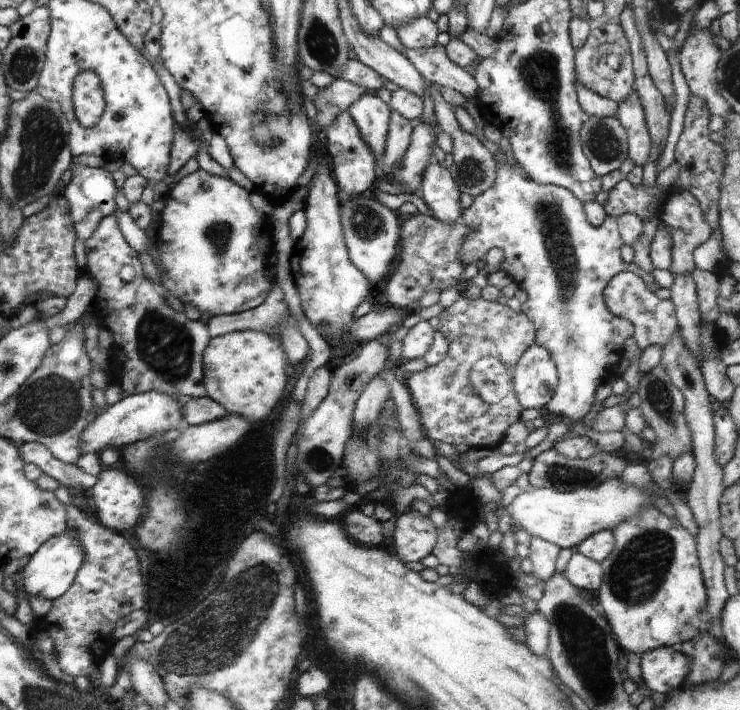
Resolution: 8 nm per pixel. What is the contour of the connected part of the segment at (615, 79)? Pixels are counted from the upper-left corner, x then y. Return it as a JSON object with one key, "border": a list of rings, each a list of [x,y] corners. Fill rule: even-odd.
{"border":[[[620,21],[604,23],[599,28],[591,30],[582,48],[576,51],[574,60],[575,82],[600,96],[620,104],[635,90],[631,44],[626,33],[622,30],[622,26],[620,26]],[[610,54],[620,56],[620,68],[610,68],[606,65],[606,58]]]}

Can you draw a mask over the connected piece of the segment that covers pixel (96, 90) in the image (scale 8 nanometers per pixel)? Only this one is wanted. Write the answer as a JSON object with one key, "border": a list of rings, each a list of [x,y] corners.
{"border":[[[92,70],[80,72],[74,78],[72,103],[76,118],[82,126],[93,127],[98,124],[100,117],[104,114],[106,103],[100,78]]]}

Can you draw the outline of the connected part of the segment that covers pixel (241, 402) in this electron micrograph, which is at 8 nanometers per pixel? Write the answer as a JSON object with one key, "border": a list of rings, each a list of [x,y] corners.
{"border":[[[243,330],[211,337],[203,354],[203,381],[206,394],[221,404],[229,414],[238,414],[238,416],[246,418],[248,422],[261,421],[274,410],[274,407],[280,402],[280,398],[284,396],[286,384],[288,384],[286,366],[288,366],[289,360],[286,358],[281,339],[273,338],[272,335],[264,334],[264,332]]]}

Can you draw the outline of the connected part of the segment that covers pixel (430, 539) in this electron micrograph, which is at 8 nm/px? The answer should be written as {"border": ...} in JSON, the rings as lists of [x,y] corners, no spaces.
{"border":[[[414,509],[398,516],[392,534],[392,550],[406,564],[420,562],[433,551],[437,528],[430,519]]]}

